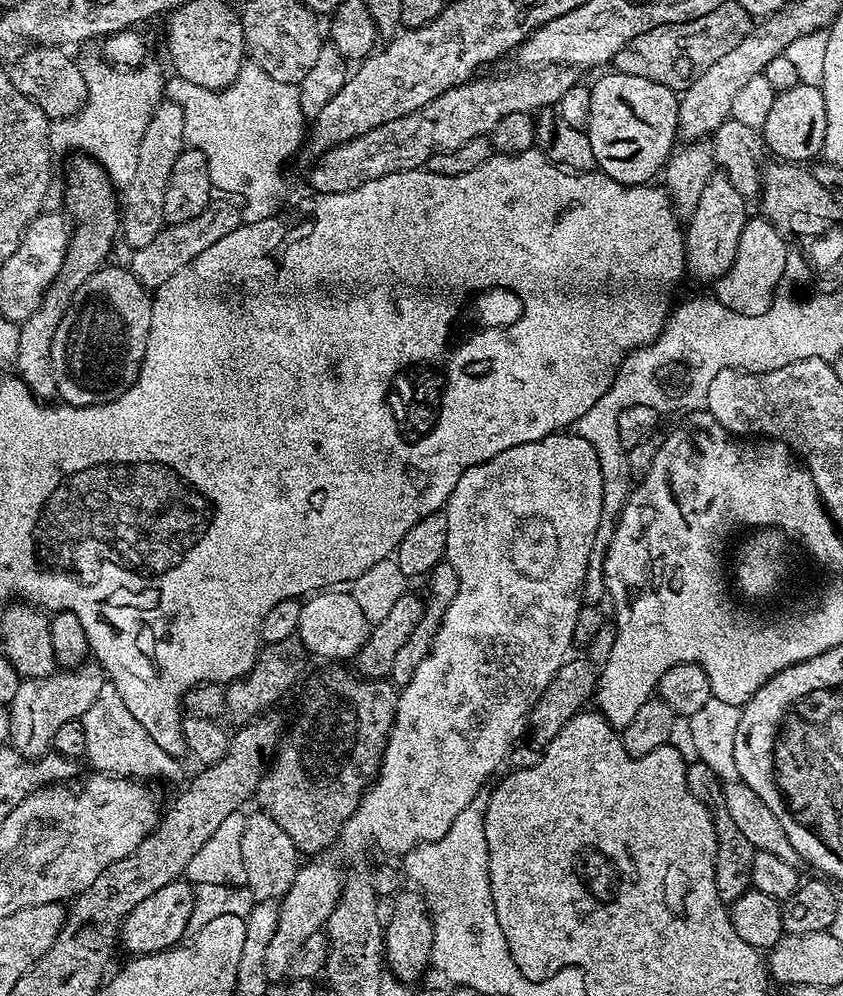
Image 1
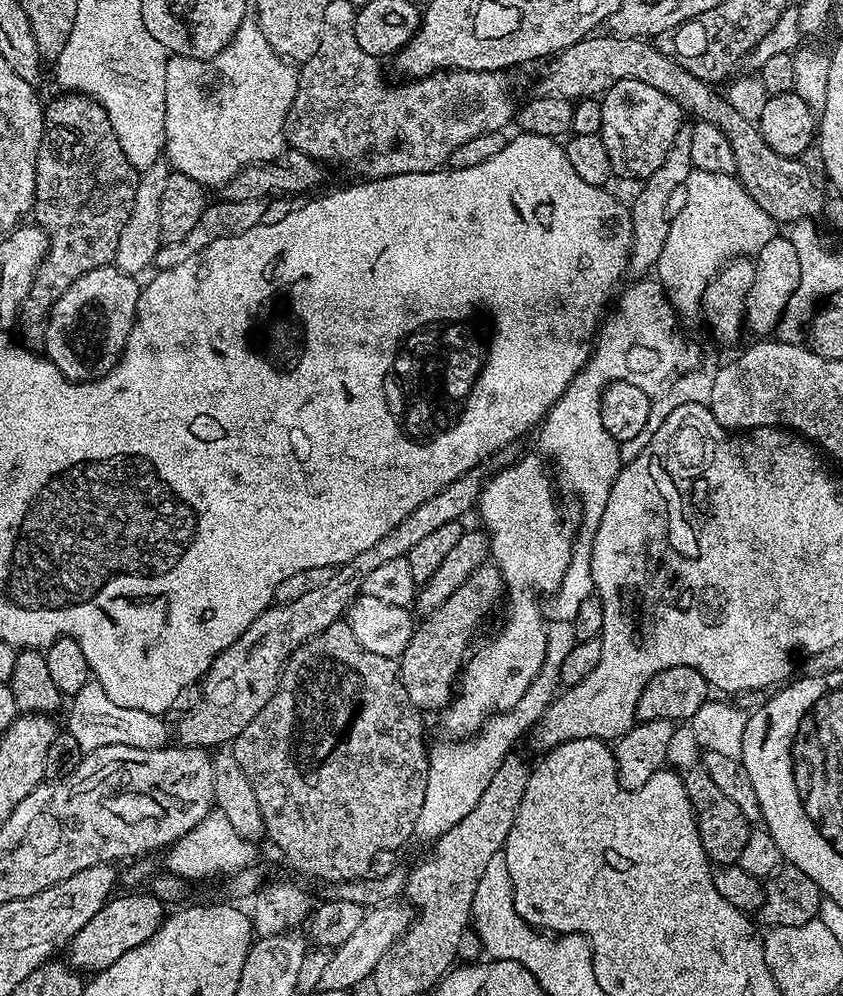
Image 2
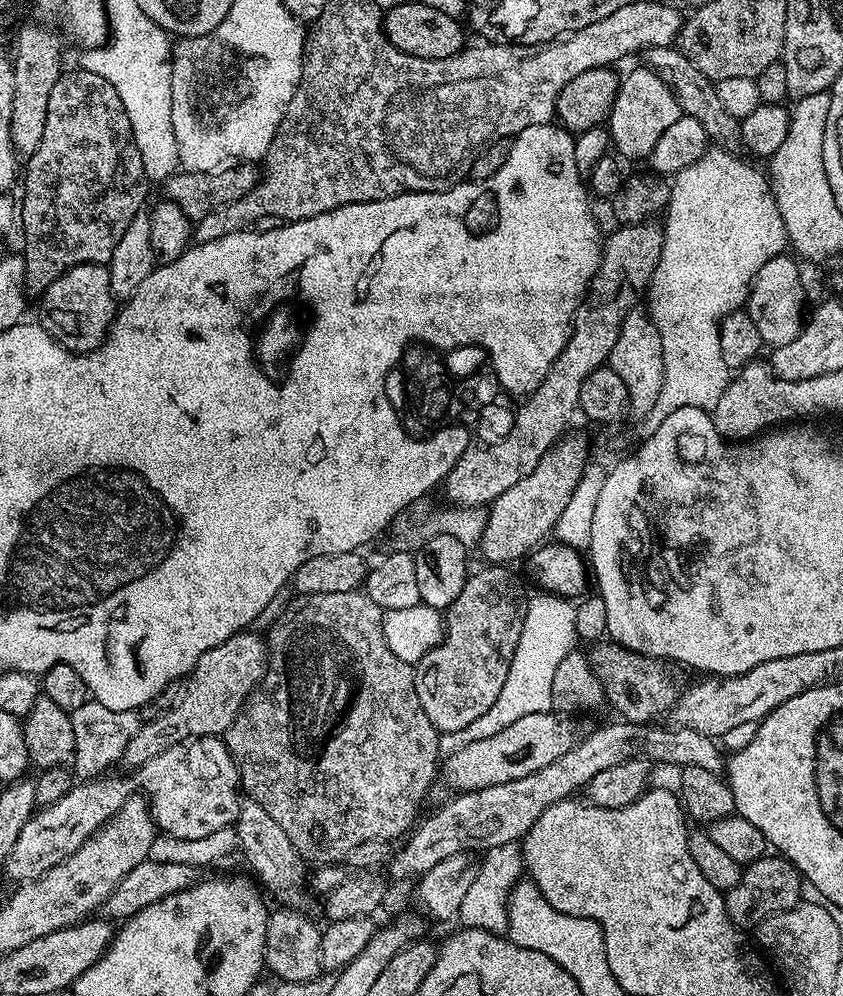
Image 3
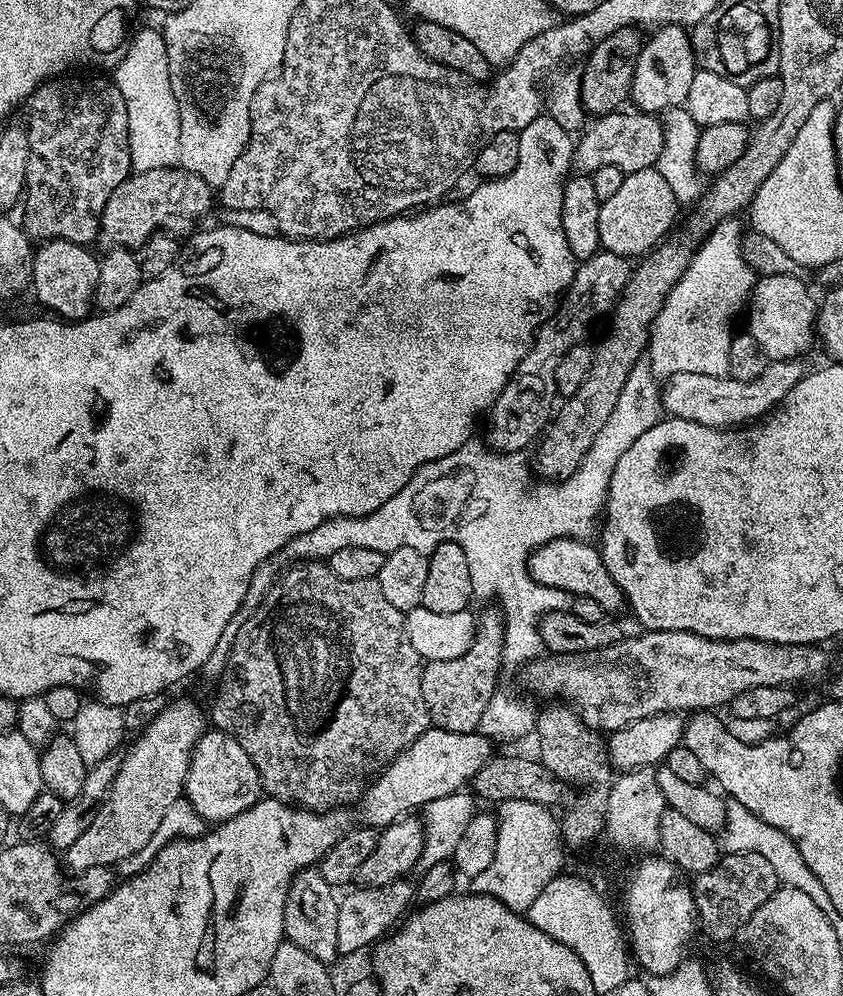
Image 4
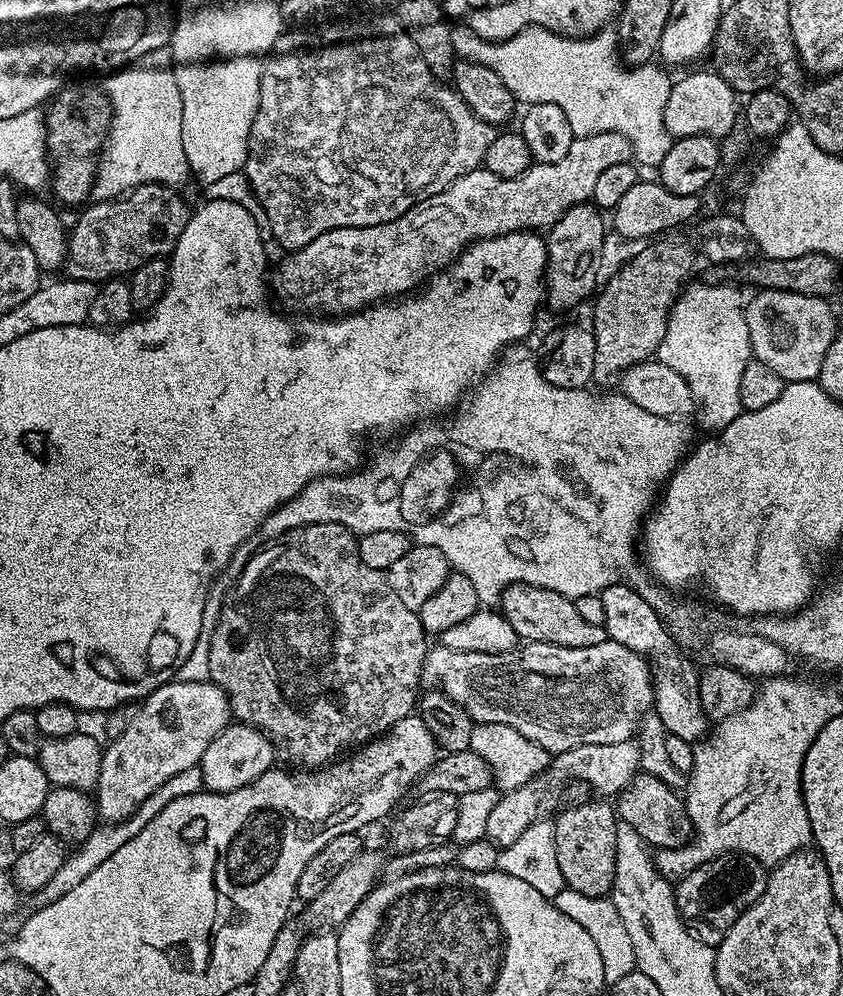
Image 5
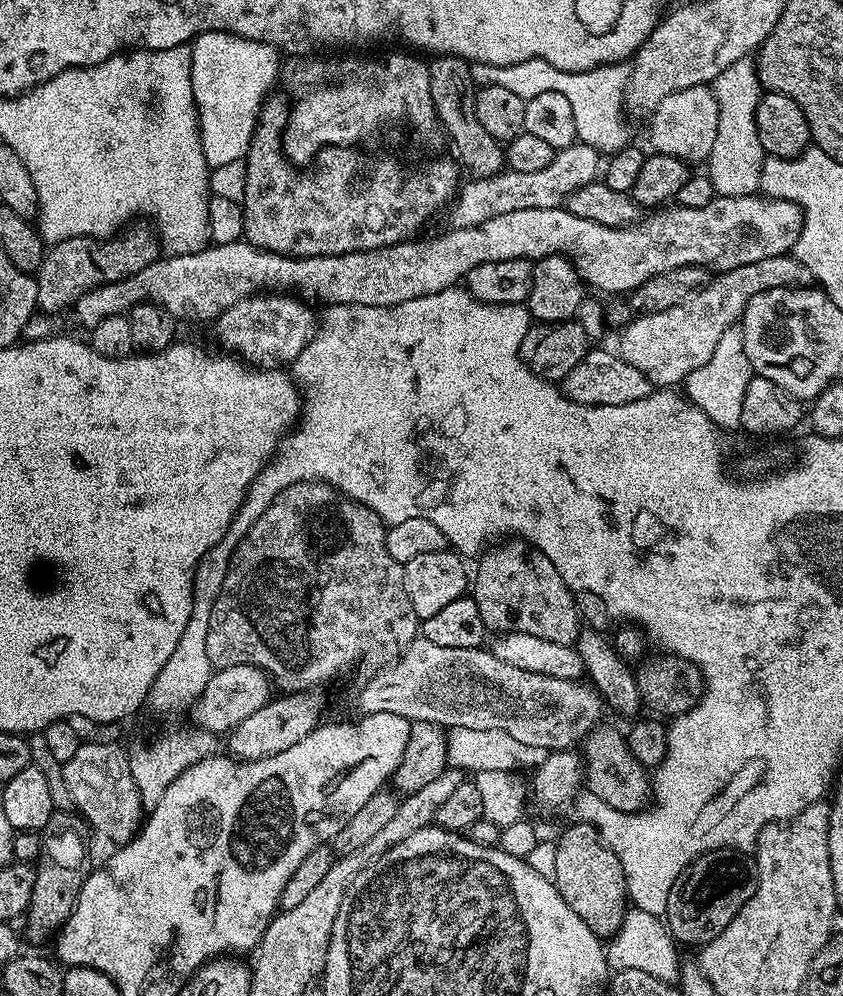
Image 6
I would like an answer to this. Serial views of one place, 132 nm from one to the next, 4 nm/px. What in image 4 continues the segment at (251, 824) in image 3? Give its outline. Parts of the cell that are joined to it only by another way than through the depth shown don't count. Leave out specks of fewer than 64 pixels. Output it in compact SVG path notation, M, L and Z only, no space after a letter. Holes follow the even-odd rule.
M315 867L293 876L284 907L284 935L294 946L312 954L327 966L338 960L338 896Z

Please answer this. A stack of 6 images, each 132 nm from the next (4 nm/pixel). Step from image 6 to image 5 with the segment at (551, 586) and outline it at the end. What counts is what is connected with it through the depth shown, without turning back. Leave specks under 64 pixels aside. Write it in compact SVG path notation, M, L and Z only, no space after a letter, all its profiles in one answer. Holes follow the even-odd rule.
M511 584L509 588L504 589L499 607L502 609L502 615L516 631L517 637L524 642L589 648L608 639L608 631L604 626L593 626L590 622L585 622L578 614L576 602L554 590L546 590L533 584Z

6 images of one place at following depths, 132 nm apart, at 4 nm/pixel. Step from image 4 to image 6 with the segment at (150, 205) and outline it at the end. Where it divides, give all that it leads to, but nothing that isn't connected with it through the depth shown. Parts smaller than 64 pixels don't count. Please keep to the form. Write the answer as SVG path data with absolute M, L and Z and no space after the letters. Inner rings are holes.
M133 222L111 238L66 238L47 249L45 258L35 273L39 311L44 314L57 314L56 312L63 308L71 309L78 298L82 298L99 284L118 282L150 266L155 260L161 259L161 256L159 235L144 222Z

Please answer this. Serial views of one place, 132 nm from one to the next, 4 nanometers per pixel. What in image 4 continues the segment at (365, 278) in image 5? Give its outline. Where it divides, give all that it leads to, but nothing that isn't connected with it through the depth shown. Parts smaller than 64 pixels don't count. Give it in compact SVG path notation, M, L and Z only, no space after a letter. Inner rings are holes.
M617 110L607 112L605 116L597 116L591 121L592 125L589 123L583 129L582 135L574 144L574 164L581 173L591 174L602 170L602 166L618 166L618 170L626 174L655 168L664 145L663 123L647 112L628 111Z

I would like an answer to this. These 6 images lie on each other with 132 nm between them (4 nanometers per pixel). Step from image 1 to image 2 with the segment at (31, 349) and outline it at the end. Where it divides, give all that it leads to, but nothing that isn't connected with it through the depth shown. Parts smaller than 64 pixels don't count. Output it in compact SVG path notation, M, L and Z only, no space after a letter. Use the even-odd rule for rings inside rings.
M60 94L57 100L47 101L44 110L44 133L42 134L42 142L40 143L38 158L36 159L34 220L38 227L46 234L48 253L44 255L40 269L34 274L34 282L30 286L30 290L20 307L18 329L20 328L21 334L24 335L22 340L27 347L33 350L43 349L44 335L48 329L48 319L54 310L54 302L58 302L58 298L62 298L62 294L66 294L66 290L70 290L70 286L74 286L74 282L78 282L78 278L82 278L82 274L86 274L90 270L98 270L102 266L112 264L115 261L116 251L118 250L118 238L122 238L122 229L126 227L126 222L130 218L130 210L134 206L134 194L138 190L140 177L141 173L134 166L130 166L126 154L122 154L122 146L118 142L118 134L114 134L114 126L110 126L110 118L106 114L106 110L95 98L88 94Z

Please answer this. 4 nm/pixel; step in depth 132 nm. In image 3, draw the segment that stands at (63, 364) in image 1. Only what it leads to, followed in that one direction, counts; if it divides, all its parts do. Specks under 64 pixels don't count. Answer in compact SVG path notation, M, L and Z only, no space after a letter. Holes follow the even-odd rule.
M76 264L66 274L62 274L46 289L43 296L39 297L40 316L38 322L55 340L66 350L83 354L92 352L103 344L108 338L108 330L118 311L117 297L112 295L110 286L110 274L103 264Z

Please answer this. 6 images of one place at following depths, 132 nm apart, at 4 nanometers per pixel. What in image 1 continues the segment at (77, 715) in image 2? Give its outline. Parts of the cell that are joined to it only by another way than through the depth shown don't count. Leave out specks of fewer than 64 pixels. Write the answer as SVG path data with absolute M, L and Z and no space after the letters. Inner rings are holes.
M111 682L105 683L104 689L94 698L90 710L82 717L86 730L86 760L93 764L100 774L127 776L129 778L148 778L144 776L172 776L176 772L177 757L166 754L146 730L142 730L142 722L126 710L126 702L118 698L118 690L114 690Z

